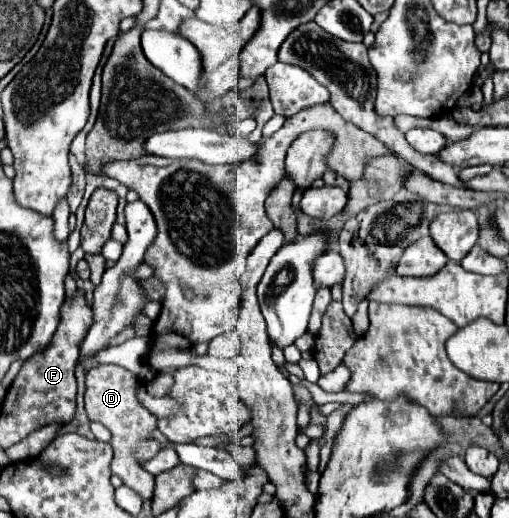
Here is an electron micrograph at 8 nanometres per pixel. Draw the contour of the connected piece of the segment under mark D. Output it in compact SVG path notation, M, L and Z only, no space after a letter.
M113 364L97 366L97 368L89 370L85 378L87 378L85 412L87 412L89 420L97 420L97 422L105 424L113 434L111 446L115 450L115 456L111 462L111 472L117 474L123 480L123 484L129 486L131 490L135 490L143 500L151 500L153 476L141 468L141 464L135 460L133 452L139 442L151 438L151 432L157 428L157 418L153 414L149 414L149 410L137 402L137 396L135 396L137 378L129 370L125 370L121 366L113 366Z

